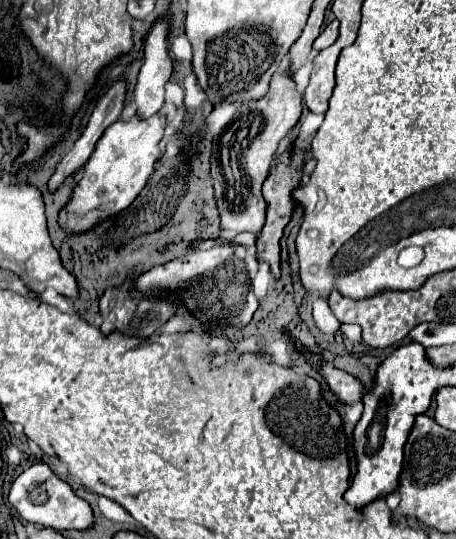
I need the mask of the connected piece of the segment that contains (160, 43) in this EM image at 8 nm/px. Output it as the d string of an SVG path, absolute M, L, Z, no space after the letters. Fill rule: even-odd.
M171 16L155 22L145 38L145 64L141 66L135 84L135 104L141 118L157 114L165 102L165 84L173 74L173 60L167 42L169 30Z

